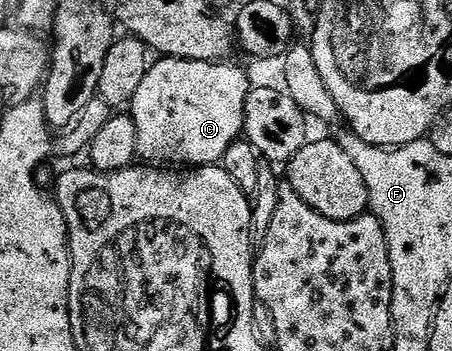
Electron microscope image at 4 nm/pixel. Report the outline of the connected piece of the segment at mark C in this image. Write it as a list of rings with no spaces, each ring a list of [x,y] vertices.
[[[159,58],[148,67],[145,79],[133,94],[129,105],[129,114],[137,126],[137,156],[140,161],[151,166],[215,166],[222,161],[225,150],[233,146],[236,140],[244,135],[243,123],[245,122],[245,102],[253,87],[252,81],[247,81],[247,76],[232,62],[216,62],[214,60],[177,60],[174,58]]]

